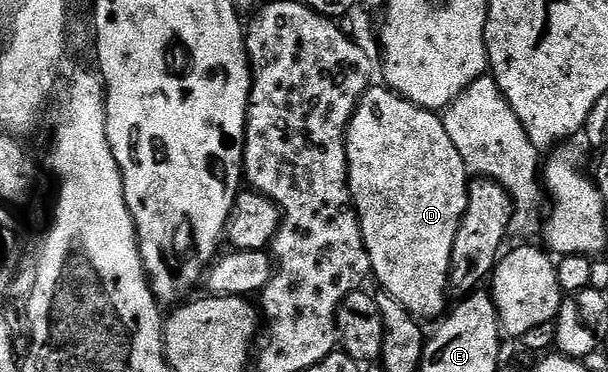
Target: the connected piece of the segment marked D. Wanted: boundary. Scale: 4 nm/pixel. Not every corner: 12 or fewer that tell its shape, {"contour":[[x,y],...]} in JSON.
{"contour":[[367,87],[346,172],[370,270],[448,307],[468,172],[442,115]]}

